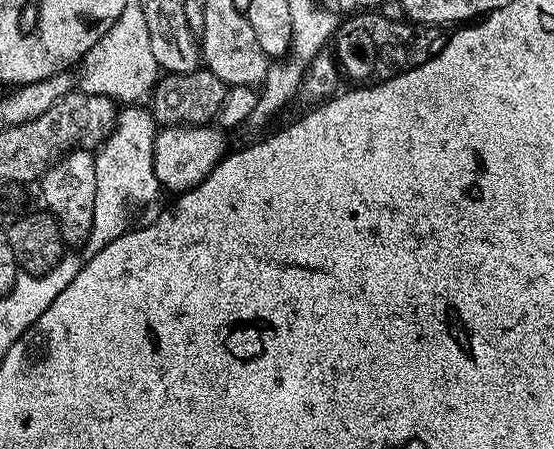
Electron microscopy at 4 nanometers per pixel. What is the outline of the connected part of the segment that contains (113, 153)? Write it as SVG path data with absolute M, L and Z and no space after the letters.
M131 105L118 112L113 131L98 146L95 153L97 199L93 206L93 227L85 242L88 250L94 251L113 243L113 239L127 232L132 224L131 212L135 206L147 205L161 193L158 177L154 174L156 134L157 122L150 108Z

